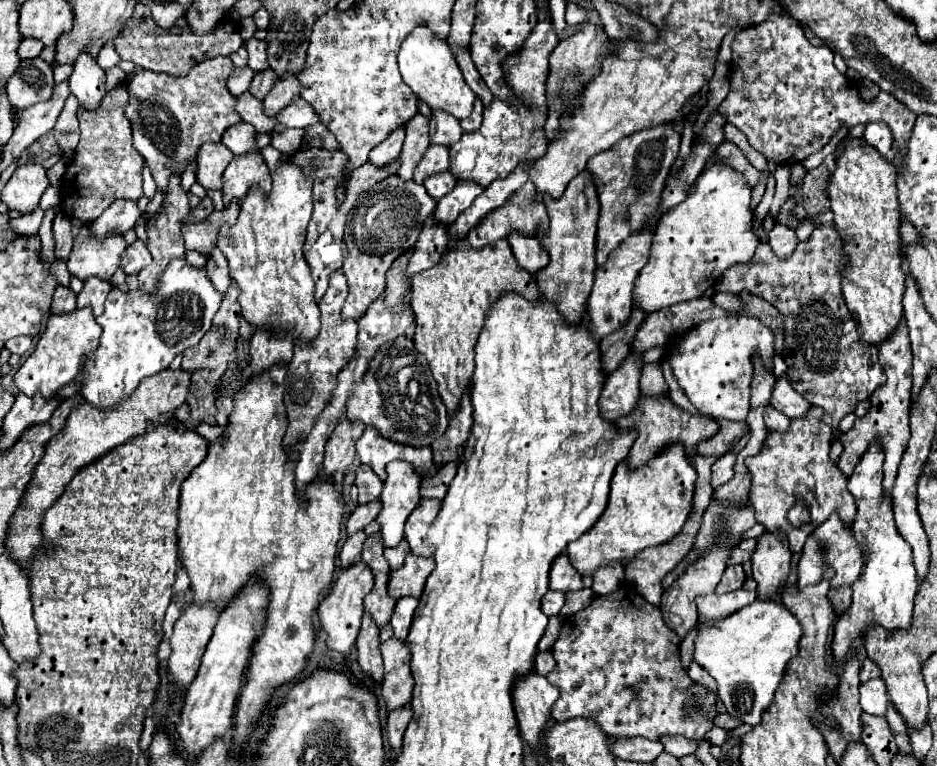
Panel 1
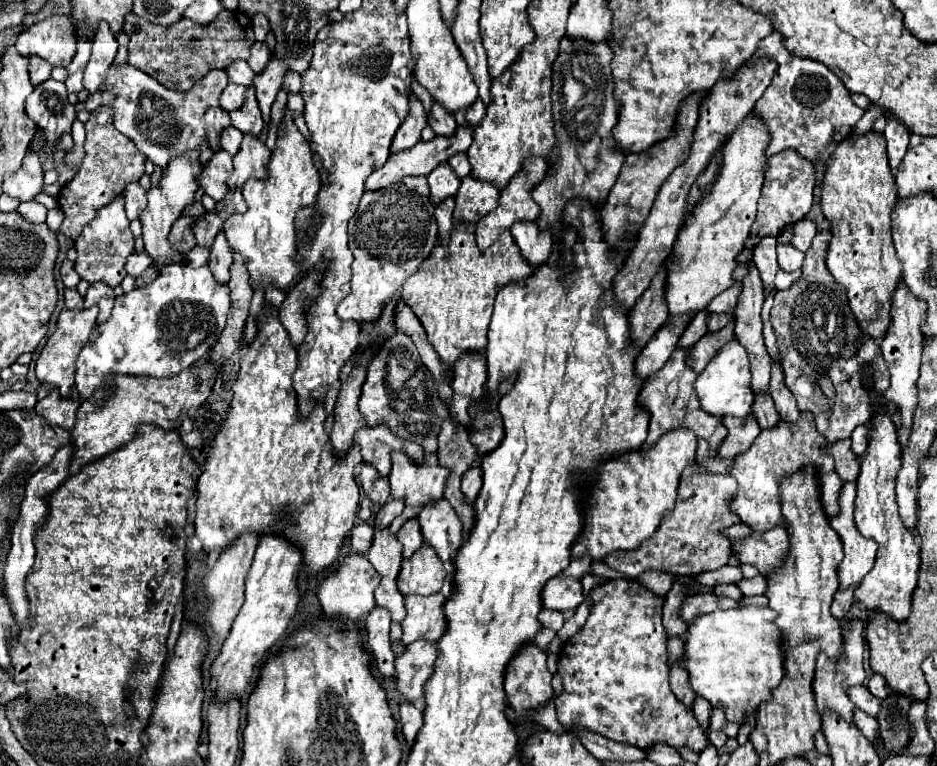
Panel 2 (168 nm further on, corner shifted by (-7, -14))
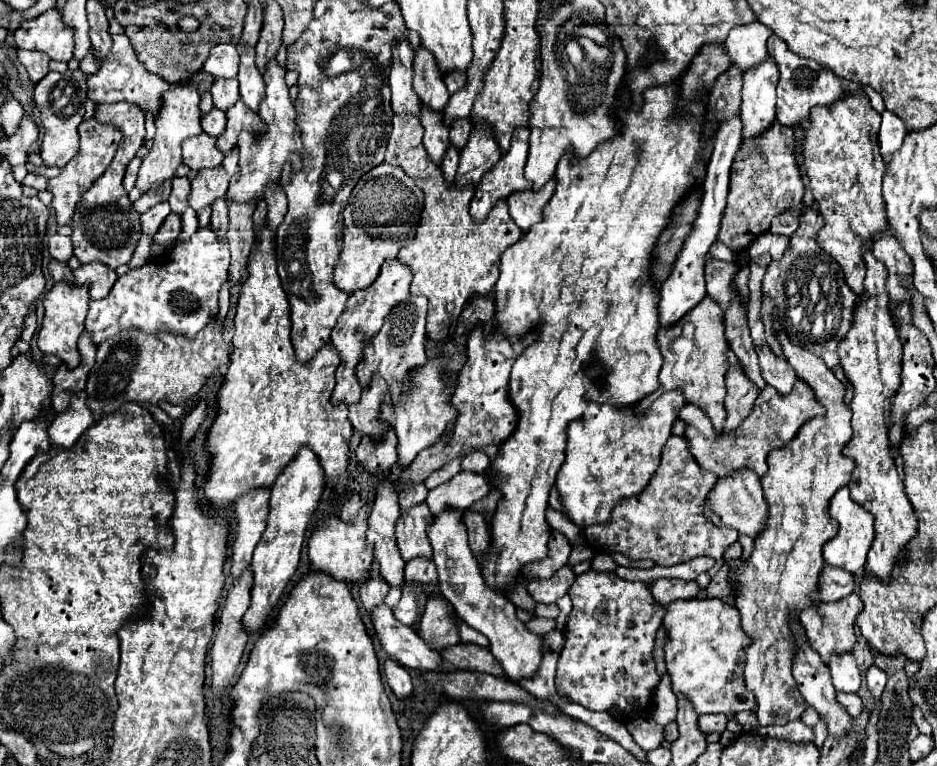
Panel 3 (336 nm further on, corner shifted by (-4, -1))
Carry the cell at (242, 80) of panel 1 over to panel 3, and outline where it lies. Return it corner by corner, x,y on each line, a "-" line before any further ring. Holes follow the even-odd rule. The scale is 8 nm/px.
215,78
213,88
211,88
211,96
213,96
213,104
219,110
229,110
229,106
233,106
233,102
239,100
239,86
237,86
237,78

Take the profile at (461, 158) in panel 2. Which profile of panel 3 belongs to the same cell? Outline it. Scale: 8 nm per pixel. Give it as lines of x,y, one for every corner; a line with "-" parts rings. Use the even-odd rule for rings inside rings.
465,118
465,120
457,120
457,122
451,126
451,132
449,132
449,134
451,134
451,144
461,150
463,144
467,142
469,134
471,134
471,124
469,124
469,120
467,120
467,118

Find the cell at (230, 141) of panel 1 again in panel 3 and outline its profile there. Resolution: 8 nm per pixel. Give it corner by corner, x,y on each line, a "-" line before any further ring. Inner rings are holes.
213,108
203,120
201,120
201,126
203,126
203,132
211,134
211,136
221,136
225,132
225,112

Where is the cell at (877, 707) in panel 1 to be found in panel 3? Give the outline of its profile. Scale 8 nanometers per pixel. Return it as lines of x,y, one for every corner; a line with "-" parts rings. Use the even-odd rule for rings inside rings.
853,654
833,656
827,666
829,666
829,672
833,676
833,686
839,692
849,692
849,694
859,692
859,688
861,688
861,672
857,668
857,660
855,660

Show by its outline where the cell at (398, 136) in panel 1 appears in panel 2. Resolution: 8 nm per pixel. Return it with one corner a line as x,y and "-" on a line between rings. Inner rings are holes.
410,93
410,111
408,111
408,117
400,125
400,131
396,131
390,151
396,153
396,151
402,151
402,149
414,147
420,141
420,133
426,127
426,121
428,121
428,115
426,115
424,105
416,99
414,93

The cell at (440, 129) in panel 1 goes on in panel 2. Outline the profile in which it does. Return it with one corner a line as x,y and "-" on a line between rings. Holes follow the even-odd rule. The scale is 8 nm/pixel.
434,103
428,113
428,125
436,135
452,135
456,131
456,121
450,111
440,107
440,103

